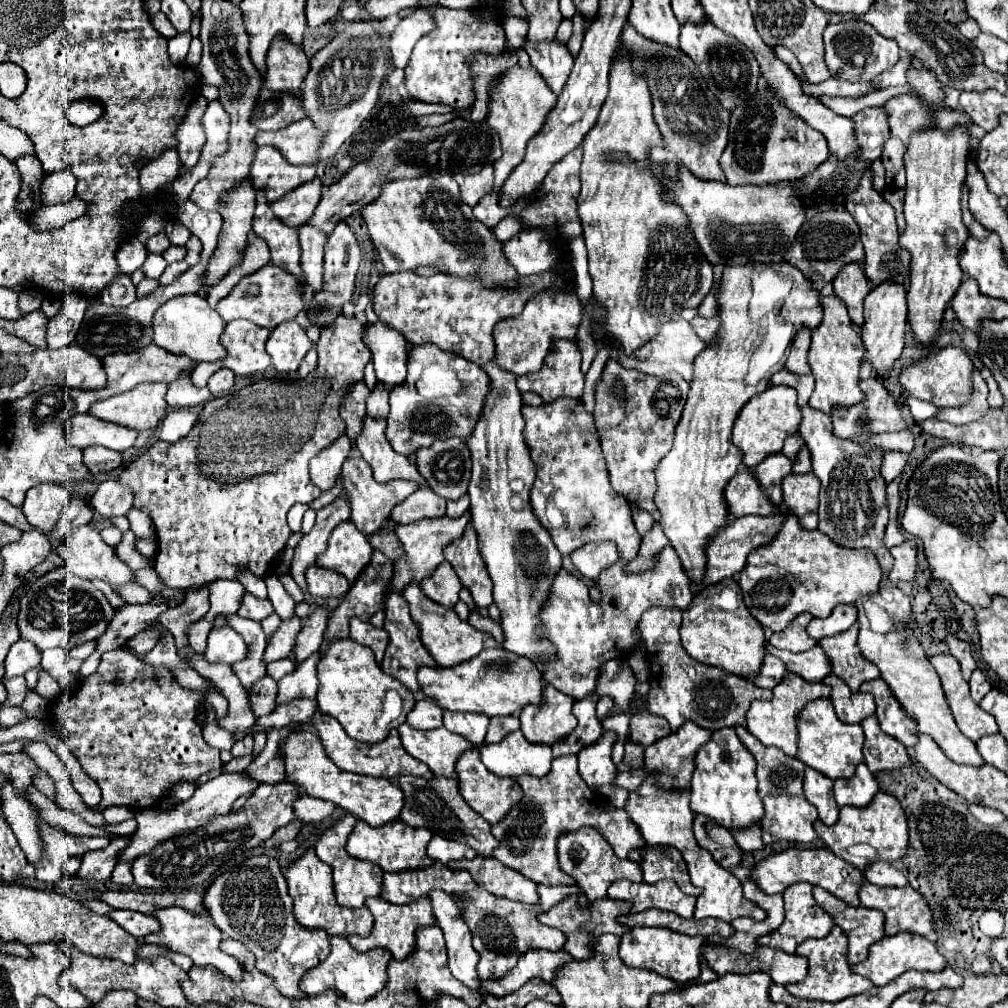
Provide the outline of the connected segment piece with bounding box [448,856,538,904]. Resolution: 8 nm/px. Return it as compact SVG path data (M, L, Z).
M476 856L474 860L458 860L448 864L450 870L468 870L472 878L476 880L478 886L486 888L490 894L516 900L516 902L526 902L526 904L536 904L538 902L538 892L536 892L536 882L528 880L520 872L504 866L496 858L482 858Z

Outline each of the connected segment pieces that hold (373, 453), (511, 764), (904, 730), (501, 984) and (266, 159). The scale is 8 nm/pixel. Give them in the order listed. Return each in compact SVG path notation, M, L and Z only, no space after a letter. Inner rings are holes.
M364 420L364 428L356 438L356 446L362 458L370 464L376 482L392 482L392 480L408 480L416 482L420 488L426 488L416 464L410 456L396 454L386 440L386 420Z
M520 730L508 734L498 744L478 746L478 752L484 766L496 776L546 776L550 772L552 748L542 744L530 744Z
M882 678L864 682L860 686L862 692L870 692L876 700L876 716L880 720L880 728L894 736L896 740L900 740L908 752L912 754L912 746L916 744L918 732L916 732L916 724L912 724L912 718L908 718L908 714L904 714L904 708L900 706L900 702L896 702L896 698L892 698L892 692L888 690L888 686L884 684Z
M528 950L526 954L520 956L518 966L508 976L504 976L498 982L484 982L482 988L500 998L500 996L516 992L530 978L542 978L544 982L552 984L552 980L556 978L560 966L564 966L570 960L572 960L572 956L568 952L564 952L564 950L558 950L558 952Z
M260 146L256 150L250 176L254 188L264 188L266 198L274 202L300 184L312 180L316 176L316 166L294 166L280 154L280 150L272 146Z

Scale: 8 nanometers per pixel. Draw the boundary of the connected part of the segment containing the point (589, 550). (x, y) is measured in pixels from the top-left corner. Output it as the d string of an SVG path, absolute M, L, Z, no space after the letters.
M600 542L574 550L570 558L584 578L596 580L604 568L612 566L618 560L618 550L614 542Z

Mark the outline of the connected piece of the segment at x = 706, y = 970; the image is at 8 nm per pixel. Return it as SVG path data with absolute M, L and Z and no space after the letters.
M702 946L702 948L700 948L701 973L693 983L708 982L718 978L718 975L709 968L704 959L704 948L706 948L706 946Z

